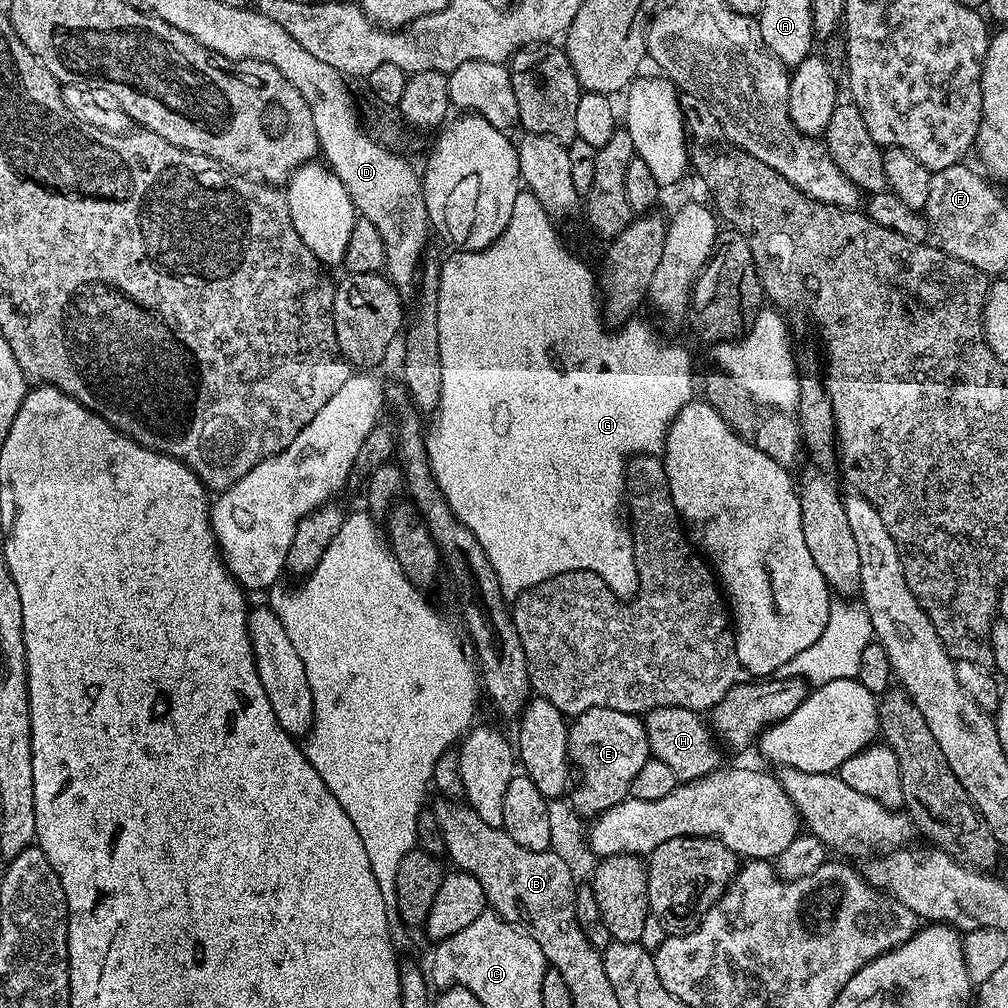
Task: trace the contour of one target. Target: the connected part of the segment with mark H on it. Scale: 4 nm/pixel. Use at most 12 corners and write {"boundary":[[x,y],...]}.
{"boundary":[[689,708],[643,717],[649,753],[677,781],[709,776],[721,749]]}

